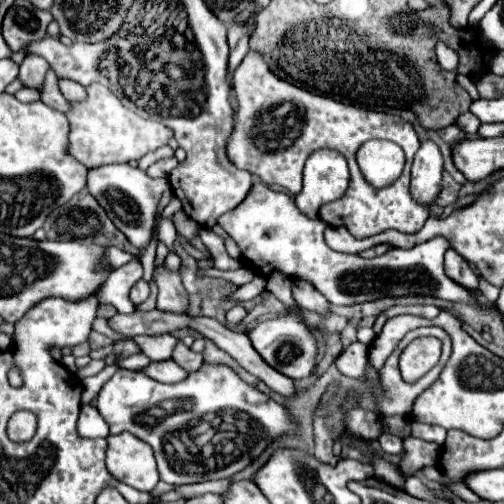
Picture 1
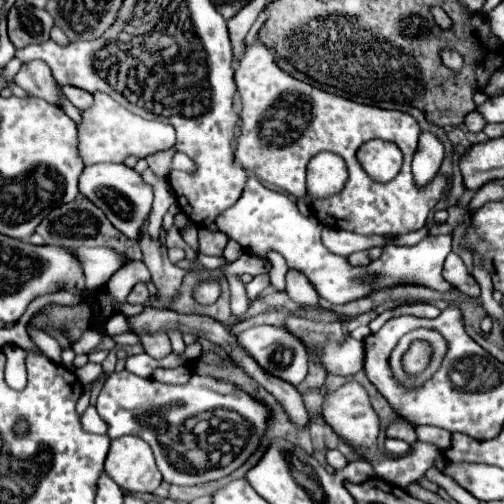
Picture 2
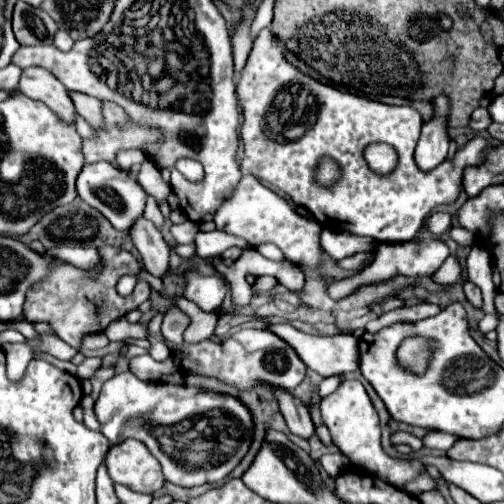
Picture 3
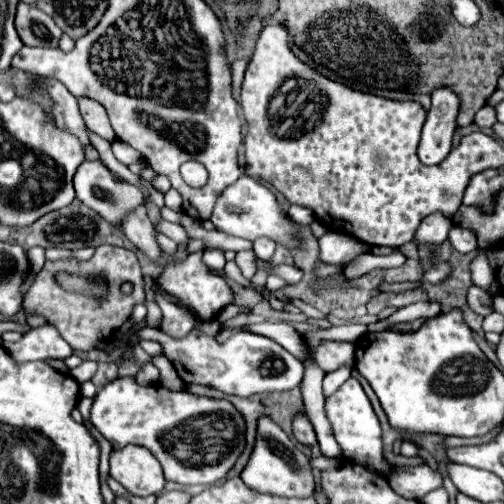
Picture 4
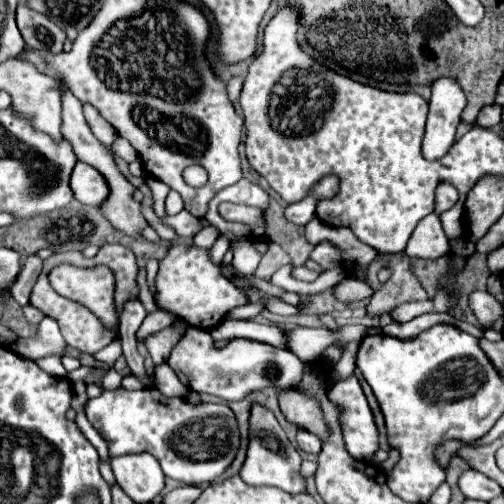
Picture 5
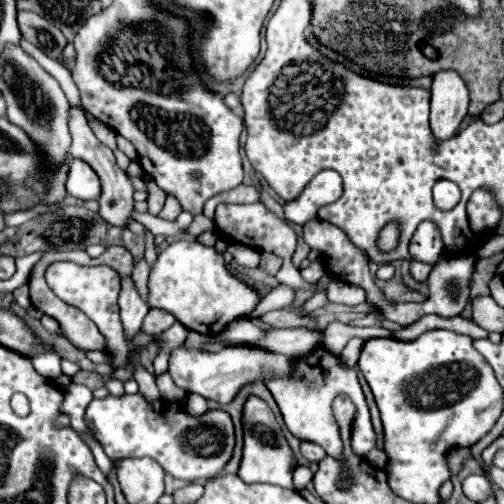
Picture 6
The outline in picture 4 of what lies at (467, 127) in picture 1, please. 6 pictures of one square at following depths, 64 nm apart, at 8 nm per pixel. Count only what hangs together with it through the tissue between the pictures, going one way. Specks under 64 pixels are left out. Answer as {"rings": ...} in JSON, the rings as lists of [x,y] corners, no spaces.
{"rings":[[[484,106],[484,108],[480,108],[478,112],[476,112],[476,116],[474,116],[474,124],[478,126],[478,128],[492,128],[494,124],[496,124],[496,110],[494,110],[494,106]]]}

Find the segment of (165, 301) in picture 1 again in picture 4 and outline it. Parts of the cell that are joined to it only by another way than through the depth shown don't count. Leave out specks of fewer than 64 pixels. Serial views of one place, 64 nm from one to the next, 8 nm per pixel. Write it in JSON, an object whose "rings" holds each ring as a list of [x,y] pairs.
{"rings":[[[144,206],[140,208],[134,208],[126,218],[124,218],[124,224],[120,224],[120,230],[126,234],[126,238],[136,246],[140,248],[146,256],[150,258],[160,258],[162,256],[162,250],[160,246],[156,244],[154,240],[154,226],[150,222],[150,218],[146,216],[146,210]]]}

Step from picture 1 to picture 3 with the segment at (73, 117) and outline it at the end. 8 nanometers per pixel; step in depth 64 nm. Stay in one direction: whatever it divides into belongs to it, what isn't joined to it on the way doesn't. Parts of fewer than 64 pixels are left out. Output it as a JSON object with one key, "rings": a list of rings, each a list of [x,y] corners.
{"rings":[[[104,102],[104,122],[106,130],[96,130],[96,140],[84,140],[84,158],[86,162],[112,162],[118,150],[142,150],[144,144],[160,142],[162,134],[156,128],[142,128],[128,120],[126,112],[112,104]]]}

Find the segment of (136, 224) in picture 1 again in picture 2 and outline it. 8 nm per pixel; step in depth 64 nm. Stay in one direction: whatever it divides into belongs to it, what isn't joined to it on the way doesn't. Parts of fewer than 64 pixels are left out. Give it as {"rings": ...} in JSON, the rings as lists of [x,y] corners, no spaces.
{"rings":[[[124,164],[86,166],[80,176],[78,188],[80,188],[80,194],[88,196],[88,200],[92,200],[92,204],[96,204],[106,214],[106,218],[112,222],[114,228],[118,228],[124,236],[138,240],[140,228],[146,222],[146,216],[152,208],[152,188],[144,184],[138,172],[134,172],[132,168],[126,168]]]}

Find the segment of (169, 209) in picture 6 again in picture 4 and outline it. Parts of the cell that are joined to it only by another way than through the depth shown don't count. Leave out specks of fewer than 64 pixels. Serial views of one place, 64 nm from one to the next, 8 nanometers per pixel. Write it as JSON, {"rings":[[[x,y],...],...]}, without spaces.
{"rings":[[[171,188],[166,194],[164,194],[165,206],[174,210],[182,210],[182,197],[176,190]]]}

